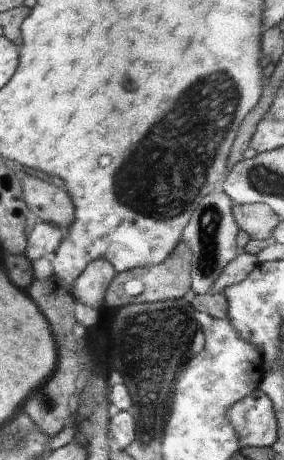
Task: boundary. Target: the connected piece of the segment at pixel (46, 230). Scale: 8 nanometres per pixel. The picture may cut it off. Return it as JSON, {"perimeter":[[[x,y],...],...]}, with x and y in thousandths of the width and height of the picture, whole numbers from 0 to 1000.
{"perimeter":[[[137,483],[95,511],[85,557],[116,570],[151,559],[183,559],[222,522],[222,500],[180,483]]]}

